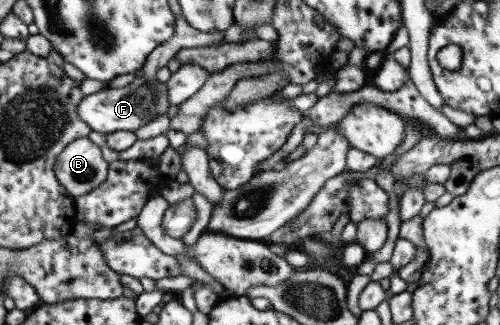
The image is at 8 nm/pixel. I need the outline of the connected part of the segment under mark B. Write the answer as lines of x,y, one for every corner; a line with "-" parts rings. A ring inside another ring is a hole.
88,137
77,138
57,154
53,164
56,180
73,197
85,195
104,182
109,164

